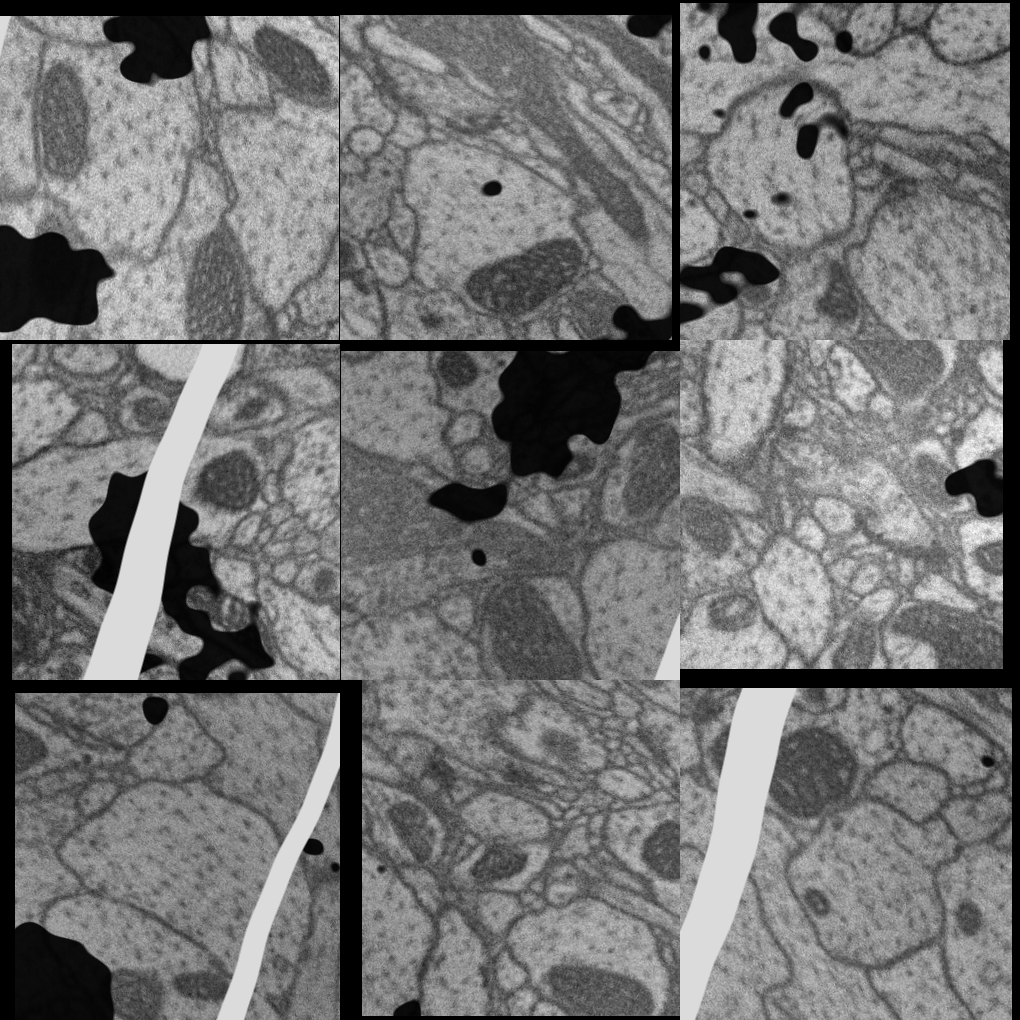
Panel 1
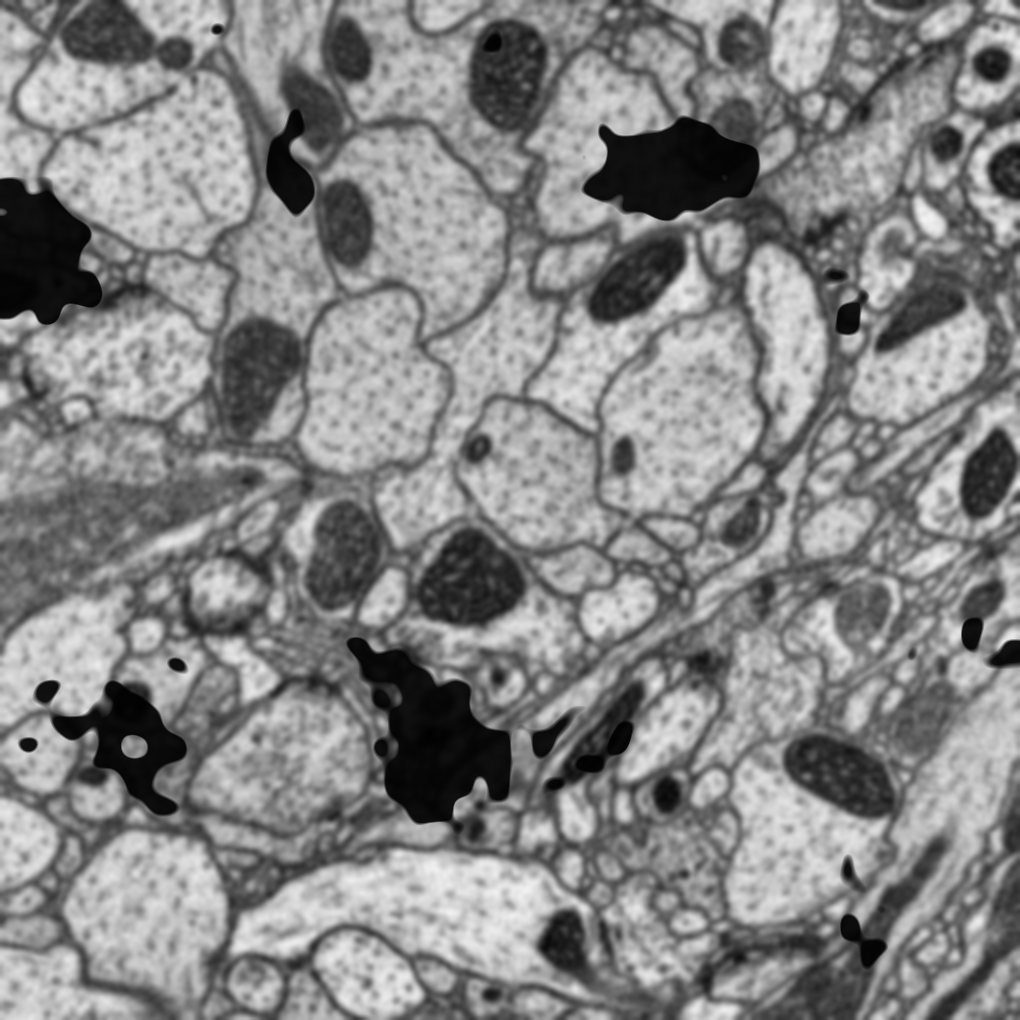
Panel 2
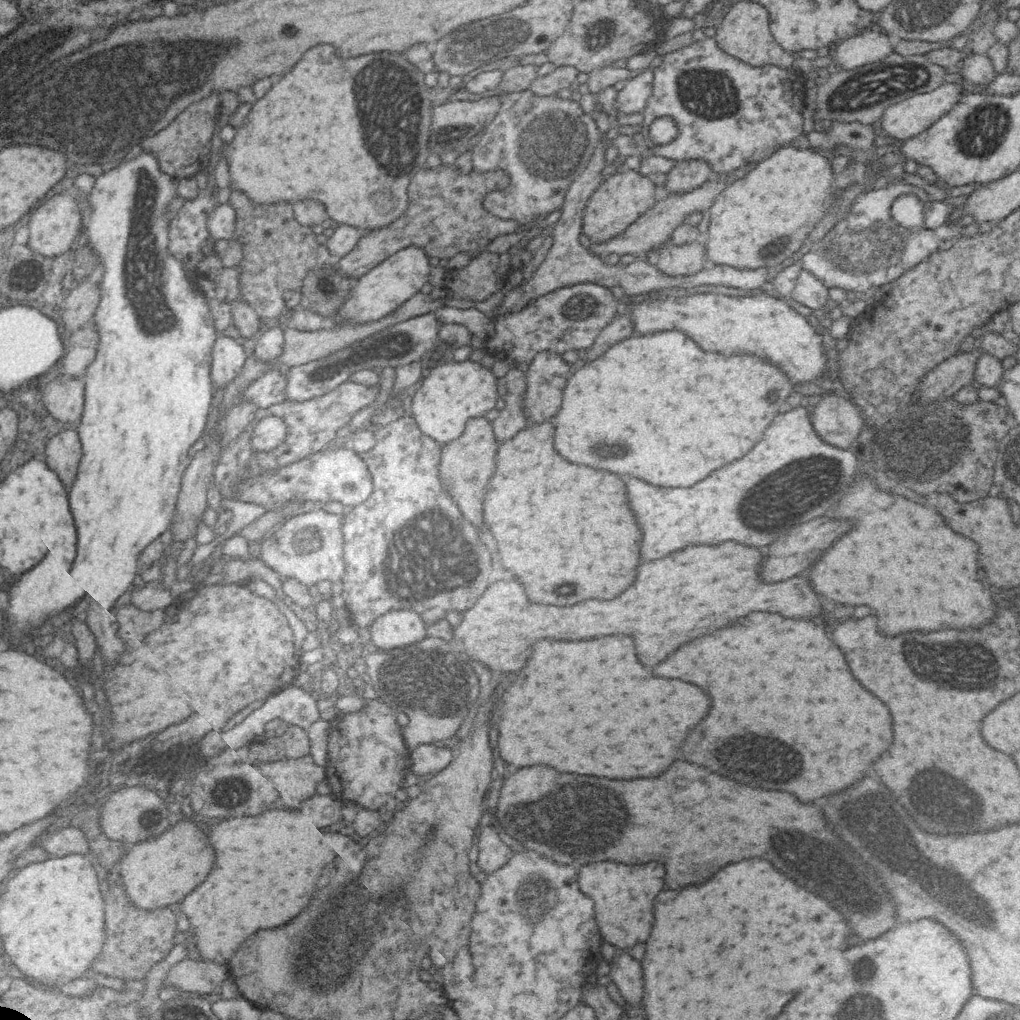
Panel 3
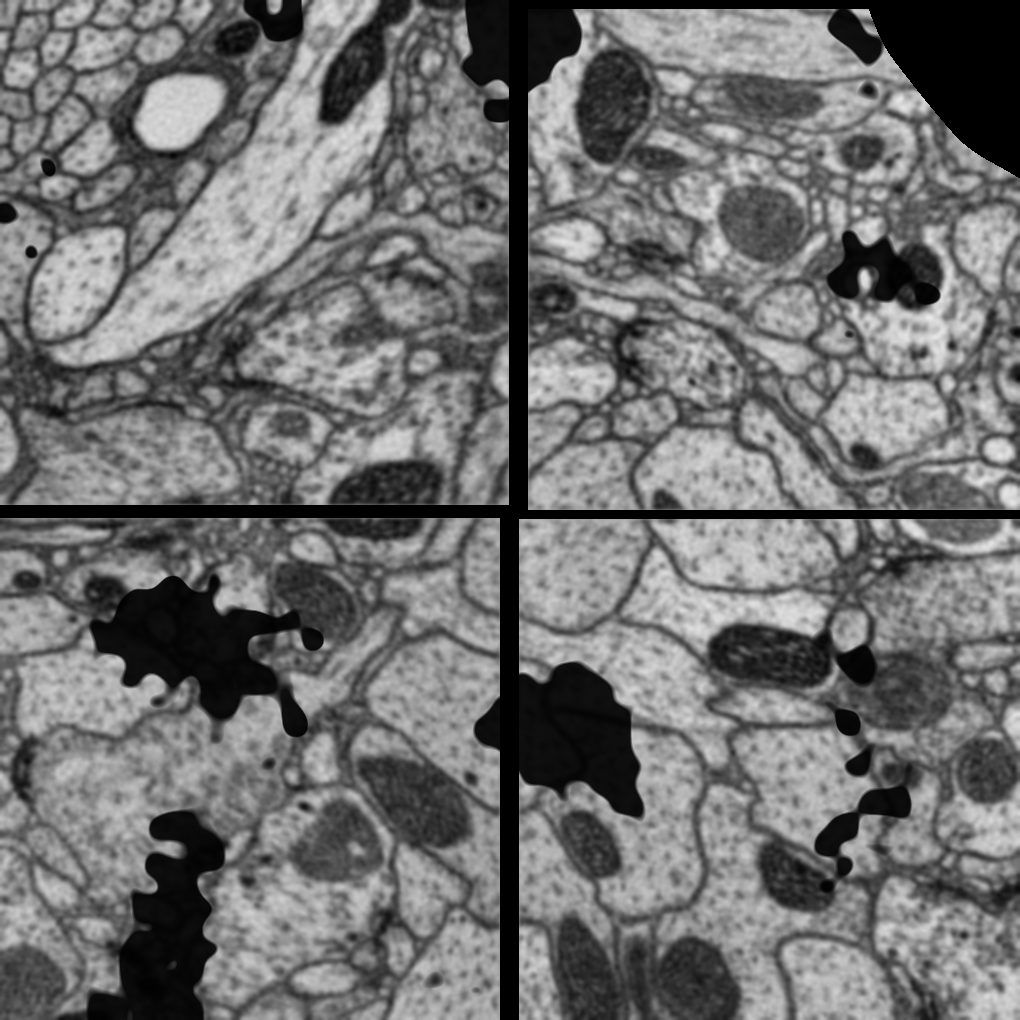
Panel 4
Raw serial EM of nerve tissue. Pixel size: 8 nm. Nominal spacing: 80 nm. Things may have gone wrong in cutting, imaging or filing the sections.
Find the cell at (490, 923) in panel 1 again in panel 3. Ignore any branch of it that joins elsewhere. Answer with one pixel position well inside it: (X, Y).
(674, 260)

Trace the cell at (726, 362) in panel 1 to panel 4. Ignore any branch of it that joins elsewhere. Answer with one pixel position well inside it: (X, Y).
(801, 473)

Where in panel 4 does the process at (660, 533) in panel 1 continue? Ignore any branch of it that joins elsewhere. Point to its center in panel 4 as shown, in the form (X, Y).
(634, 673)

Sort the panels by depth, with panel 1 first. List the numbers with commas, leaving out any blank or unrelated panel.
1, 2, 3, 4

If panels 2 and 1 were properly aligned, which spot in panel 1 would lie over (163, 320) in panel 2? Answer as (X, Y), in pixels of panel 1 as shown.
(138, 715)

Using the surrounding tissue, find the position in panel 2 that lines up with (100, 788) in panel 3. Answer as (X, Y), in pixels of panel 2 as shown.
(122, 825)

